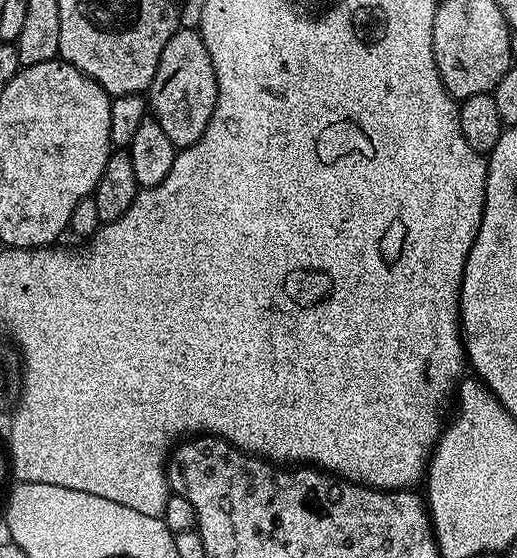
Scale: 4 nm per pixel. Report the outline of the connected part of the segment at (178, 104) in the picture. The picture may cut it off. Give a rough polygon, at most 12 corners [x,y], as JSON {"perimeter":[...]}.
{"perimeter":[[176,30],[145,88],[173,147],[202,135],[213,77],[202,42]]}

